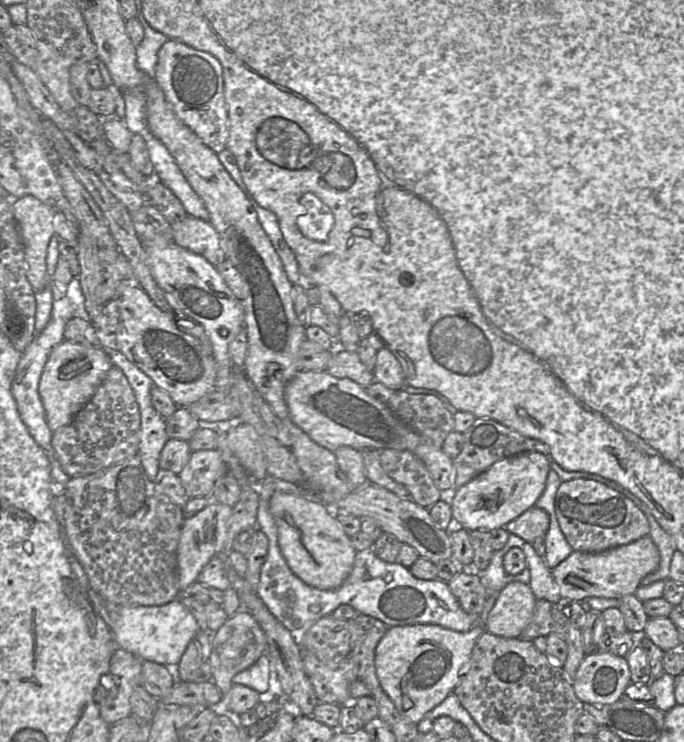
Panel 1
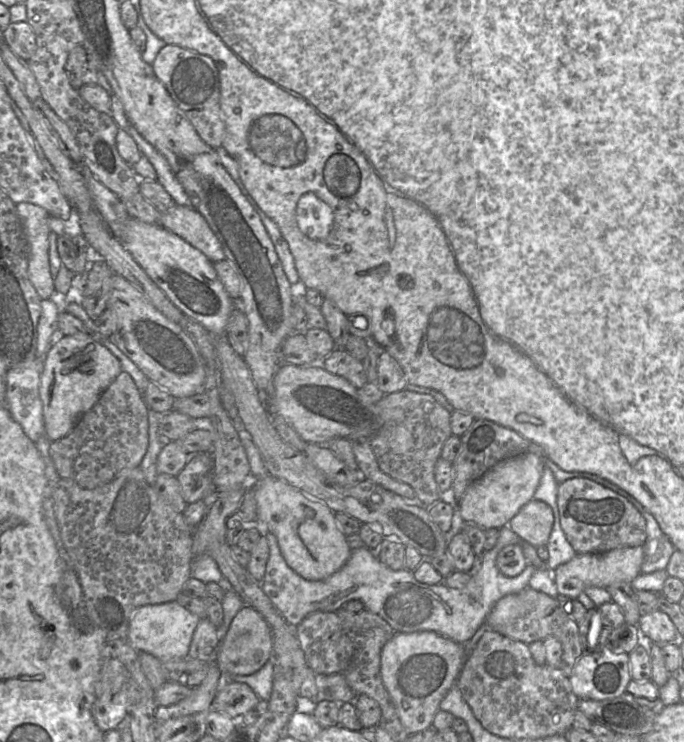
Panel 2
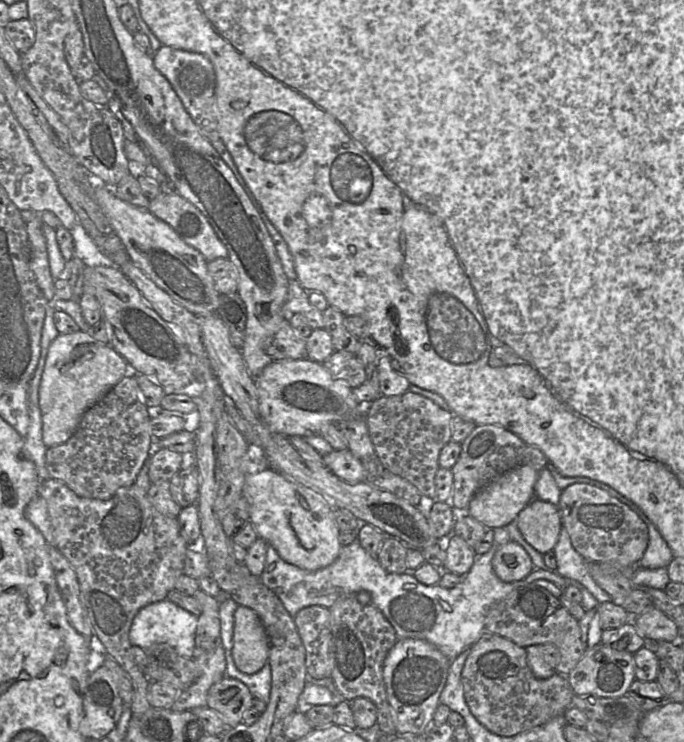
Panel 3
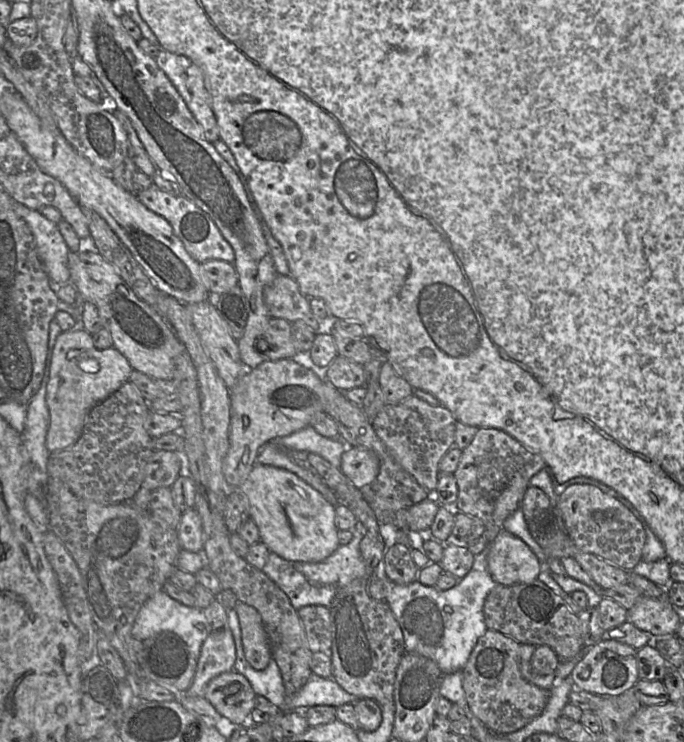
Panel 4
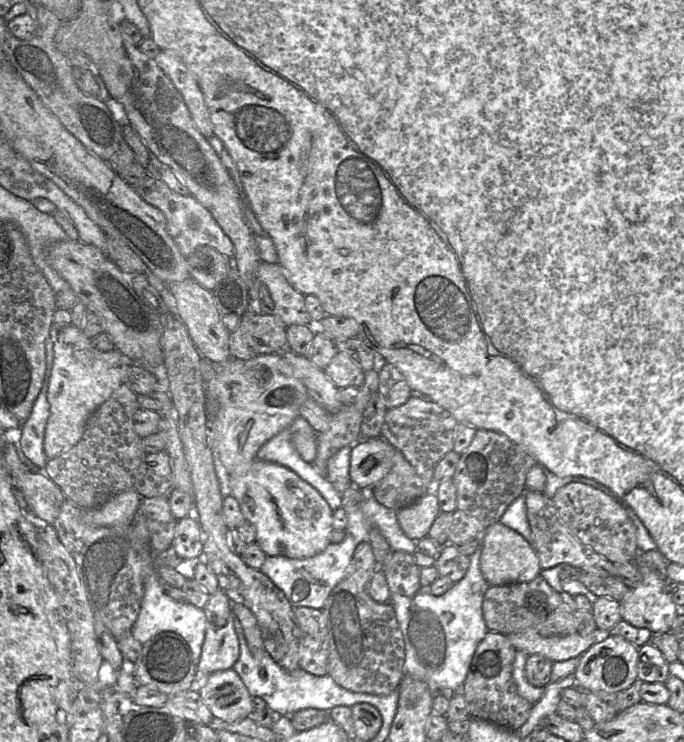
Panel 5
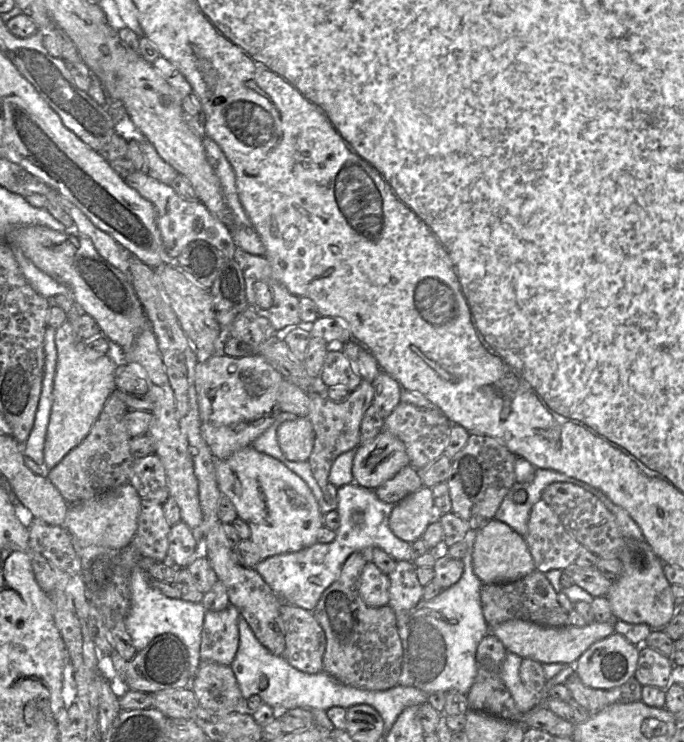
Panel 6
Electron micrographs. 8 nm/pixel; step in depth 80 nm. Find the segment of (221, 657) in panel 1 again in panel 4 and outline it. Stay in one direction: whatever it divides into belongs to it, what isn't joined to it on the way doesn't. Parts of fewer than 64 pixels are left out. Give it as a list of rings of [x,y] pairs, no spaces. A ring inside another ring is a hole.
[[[237,602],[234,610],[239,619],[245,658],[255,670],[261,671],[272,657],[262,618],[255,608],[242,602]]]

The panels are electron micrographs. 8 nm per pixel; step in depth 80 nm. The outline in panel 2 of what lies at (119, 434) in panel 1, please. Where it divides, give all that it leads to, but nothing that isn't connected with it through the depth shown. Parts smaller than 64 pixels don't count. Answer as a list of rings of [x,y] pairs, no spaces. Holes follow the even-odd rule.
[[[122,371],[72,431],[51,442],[50,456],[60,478],[94,489],[111,482],[122,470],[138,467],[148,447],[148,409],[132,377]]]

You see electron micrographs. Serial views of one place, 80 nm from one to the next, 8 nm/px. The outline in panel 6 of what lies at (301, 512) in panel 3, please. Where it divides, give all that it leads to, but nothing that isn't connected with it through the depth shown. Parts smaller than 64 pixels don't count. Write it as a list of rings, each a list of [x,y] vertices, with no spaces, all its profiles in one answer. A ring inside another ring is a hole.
[[[252,445],[233,453],[229,458],[216,461],[216,479],[223,496],[227,496],[251,530],[250,540],[258,547],[260,558],[303,550],[317,543],[318,532],[324,526],[324,515],[309,486],[281,461],[258,452]]]

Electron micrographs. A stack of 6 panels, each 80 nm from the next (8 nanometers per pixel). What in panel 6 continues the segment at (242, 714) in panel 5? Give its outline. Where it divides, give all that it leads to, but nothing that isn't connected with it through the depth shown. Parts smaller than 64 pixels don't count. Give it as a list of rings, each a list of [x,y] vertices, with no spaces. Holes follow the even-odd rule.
[[[201,662],[189,687],[194,692],[199,705],[212,711],[230,713],[240,706],[246,706],[247,699],[242,696],[235,674],[230,665],[214,662]]]

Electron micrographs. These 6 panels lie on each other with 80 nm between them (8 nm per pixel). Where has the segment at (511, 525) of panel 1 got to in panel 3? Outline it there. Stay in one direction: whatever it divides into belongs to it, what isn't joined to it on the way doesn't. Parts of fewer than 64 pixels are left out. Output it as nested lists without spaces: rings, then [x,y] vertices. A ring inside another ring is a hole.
[[[533,499],[515,518],[528,544],[541,554],[553,551],[562,528],[560,508],[547,501]]]

